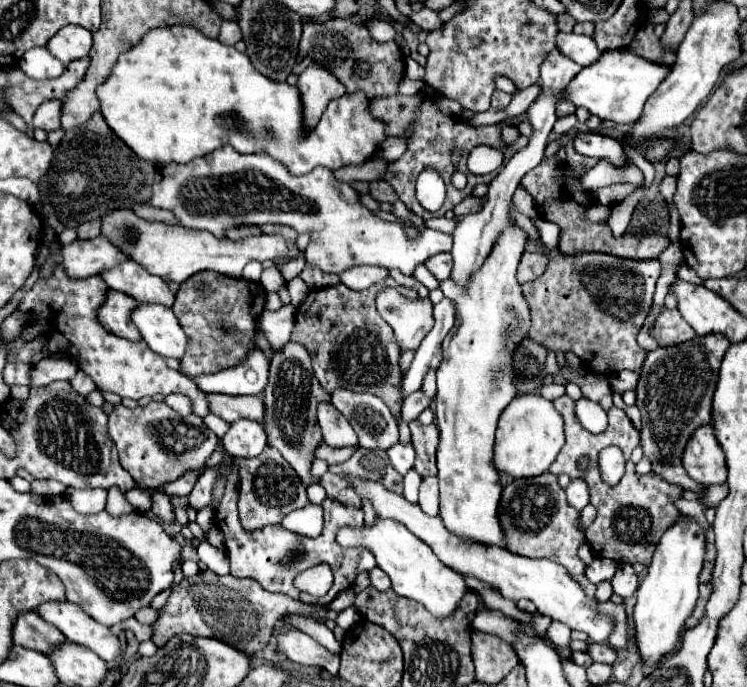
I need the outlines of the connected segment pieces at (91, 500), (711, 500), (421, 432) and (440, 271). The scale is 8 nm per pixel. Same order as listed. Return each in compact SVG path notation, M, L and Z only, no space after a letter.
M84 489L84 491L68 491L66 497L72 503L72 509L82 515L100 513L106 507L106 491L102 489Z
M722 483L722 485L710 485L704 493L704 505L706 507L716 507L726 495L728 495L728 483Z
M420 421L410 423L412 445L416 449L414 469L420 477L436 475L436 447L438 447L438 429L434 425L422 425Z
M442 253L442 255L434 255L434 259L428 259L426 261L426 267L428 271L438 279L438 281L444 281L450 277L452 273L452 255L450 253Z

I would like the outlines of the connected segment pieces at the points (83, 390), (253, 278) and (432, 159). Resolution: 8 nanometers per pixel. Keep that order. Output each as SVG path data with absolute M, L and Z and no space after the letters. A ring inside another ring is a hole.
M78 371L78 373L74 375L74 379L70 381L70 385L72 385L72 389L74 389L78 395L88 395L90 391L96 389L96 387L94 387L94 381L92 381L84 371Z
M251 261L244 267L242 278L251 282L259 282L262 271L262 263L258 261Z
M400 93L394 95L394 97L374 97L374 99L370 99L370 113L372 113L372 117L380 119L380 121L386 125L384 131L386 131L388 137L404 137L404 135L408 137L408 149L406 149L406 153L404 153L398 161L388 163L388 169L386 169L386 173L384 173L382 179L392 185L394 193L398 195L398 199L400 199L412 213L416 213L418 217L438 217L438 215L444 215L448 209L454 209L464 197L468 197L470 191L474 189L474 185L484 183L484 181L486 181L486 183L490 181L490 175L472 175L472 173L468 173L466 159L468 159L468 153L470 153L476 145L504 147L504 157L506 157L504 161L508 161L520 147L524 147L524 145L528 143L528 139L526 139L524 135L520 135L512 145L506 145L506 143L502 141L502 123L498 123L498 125L472 127L472 125L468 125L462 117L452 117L452 115L442 113L442 111L438 109L436 101L430 99L430 97L424 95L424 93L422 93L422 95L410 95L410 97L400 95ZM408 125L412 125L410 135L406 133ZM454 147L462 149L462 163L460 163L458 167L468 175L468 185L466 185L462 191L460 191L460 189L454 189L454 187L450 185L450 177L452 177L452 173L454 173L454 167L452 167L452 163L450 163L450 149L454 149ZM426 167L436 169L436 171L442 175L444 183L446 183L446 201L444 201L444 205L442 205L442 209L440 209L438 213L428 213L428 211L424 211L416 197L414 197L416 180L418 179L418 175L420 175Z

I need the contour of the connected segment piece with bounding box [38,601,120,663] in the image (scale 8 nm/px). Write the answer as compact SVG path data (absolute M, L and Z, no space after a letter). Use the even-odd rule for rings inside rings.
M44 603L38 615L56 625L72 643L92 649L106 663L112 663L120 655L120 639L74 603Z

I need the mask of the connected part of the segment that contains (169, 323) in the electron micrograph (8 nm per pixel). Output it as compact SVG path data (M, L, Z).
M142 303L134 311L132 319L142 333L142 339L148 343L148 347L154 353L162 357L172 357L178 361L184 357L188 337L182 331L172 309Z

